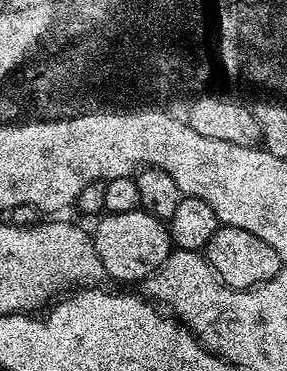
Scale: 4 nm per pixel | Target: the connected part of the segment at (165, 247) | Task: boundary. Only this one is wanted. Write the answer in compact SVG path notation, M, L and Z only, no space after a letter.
M140 210L129 214L107 214L99 222L93 228L93 239L103 271L110 279L112 276L115 280L142 282L152 276L173 251L168 225L148 212Z

